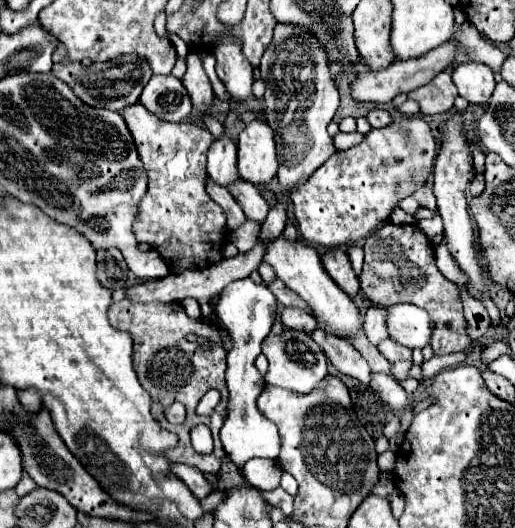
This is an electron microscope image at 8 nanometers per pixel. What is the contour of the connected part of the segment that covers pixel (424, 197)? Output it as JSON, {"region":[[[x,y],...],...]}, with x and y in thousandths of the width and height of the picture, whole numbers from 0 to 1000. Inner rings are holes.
{"region":[[[823,350],[819,358],[812,358],[812,362],[804,366],[804,373],[808,373],[808,381],[812,381],[816,388],[827,388],[831,396],[843,400],[843,392],[847,392],[847,377],[839,373],[839,350]]]}

